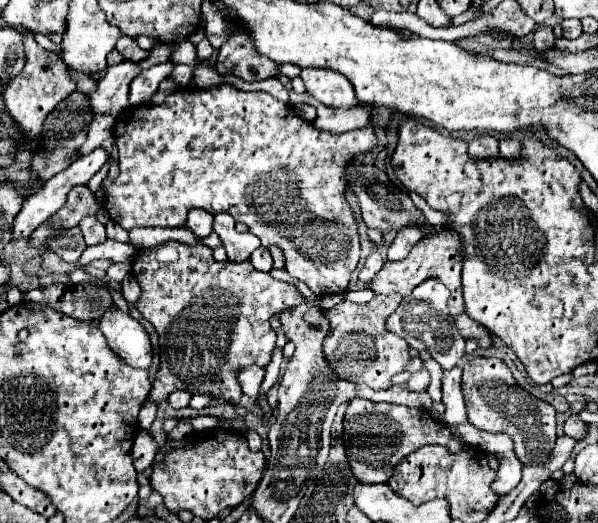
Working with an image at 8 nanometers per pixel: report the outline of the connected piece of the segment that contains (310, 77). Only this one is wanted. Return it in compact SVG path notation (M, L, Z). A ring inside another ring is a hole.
M303 68L301 70L301 78L307 86L307 92L323 102L325 106L333 106L333 108L351 108L357 106L357 98L355 92L351 88L351 82L339 74L339 72L331 72L331 70L319 70L319 68Z

